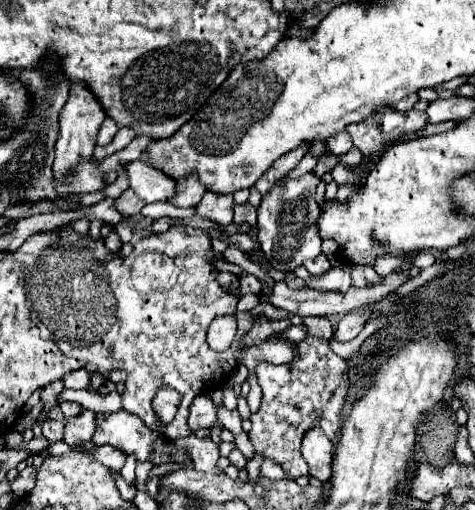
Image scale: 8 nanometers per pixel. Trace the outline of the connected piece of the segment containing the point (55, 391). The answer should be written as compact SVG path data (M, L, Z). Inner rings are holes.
M60 381L60 383L52 383L50 387L44 387L44 389L42 389L42 393L40 393L40 399L42 399L42 403L44 403L44 407L42 407L42 411L44 411L44 413L46 413L46 411L50 411L52 407L60 405L58 397L60 397L62 389L64 389L62 381Z

